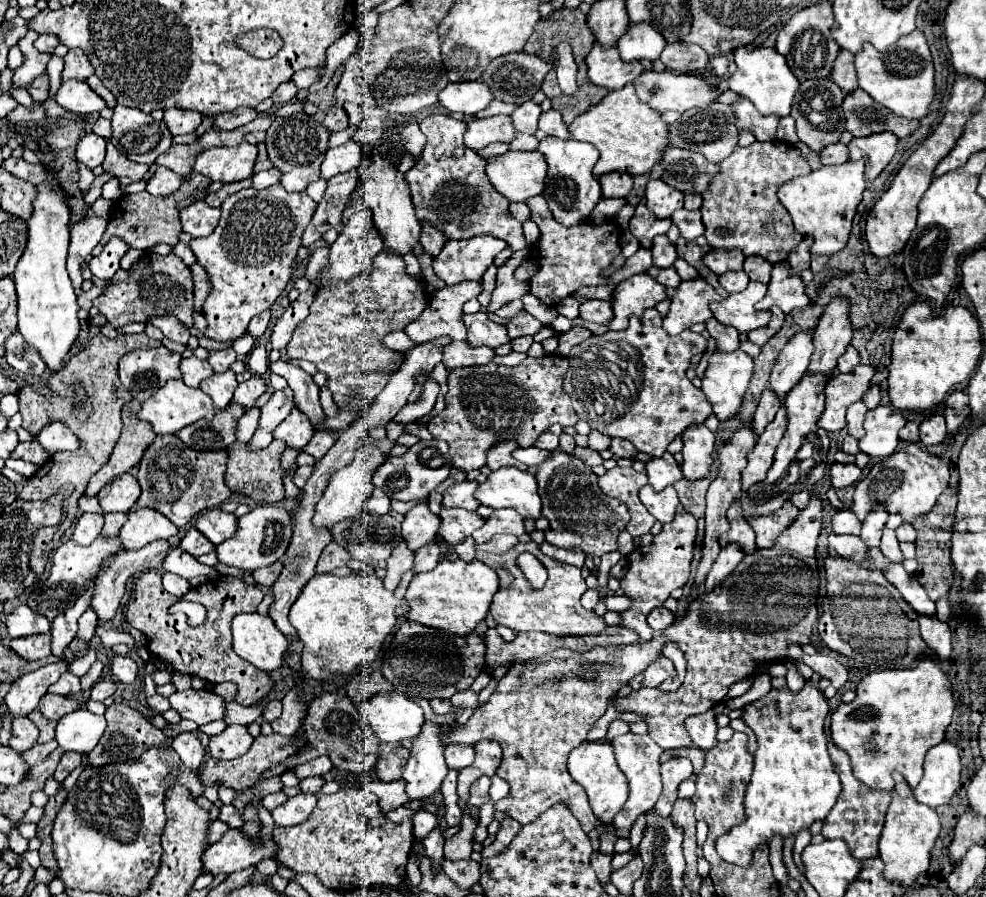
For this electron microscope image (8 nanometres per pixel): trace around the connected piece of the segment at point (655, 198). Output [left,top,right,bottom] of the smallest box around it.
[647,180,683,218]

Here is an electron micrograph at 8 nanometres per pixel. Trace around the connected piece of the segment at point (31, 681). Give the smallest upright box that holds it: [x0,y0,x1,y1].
[5,658,67,718]

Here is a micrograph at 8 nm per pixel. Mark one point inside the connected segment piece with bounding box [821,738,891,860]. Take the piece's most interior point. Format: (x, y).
(858, 816)

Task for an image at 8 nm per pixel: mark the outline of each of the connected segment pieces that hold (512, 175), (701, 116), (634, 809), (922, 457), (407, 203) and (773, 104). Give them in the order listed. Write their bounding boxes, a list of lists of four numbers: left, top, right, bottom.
[[487,150,547,202],[669,102,739,164],[611,732,663,838],[851,444,949,524],[359,158,421,256],[727,46,799,116]]

